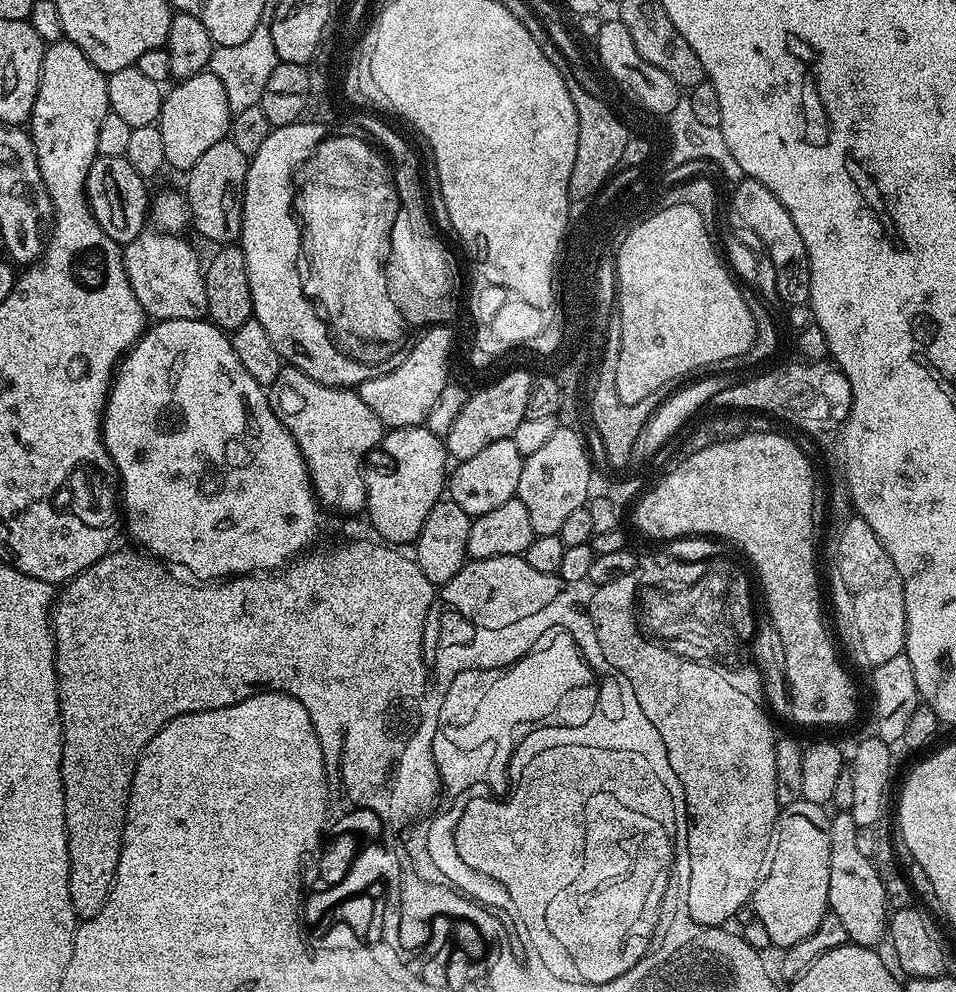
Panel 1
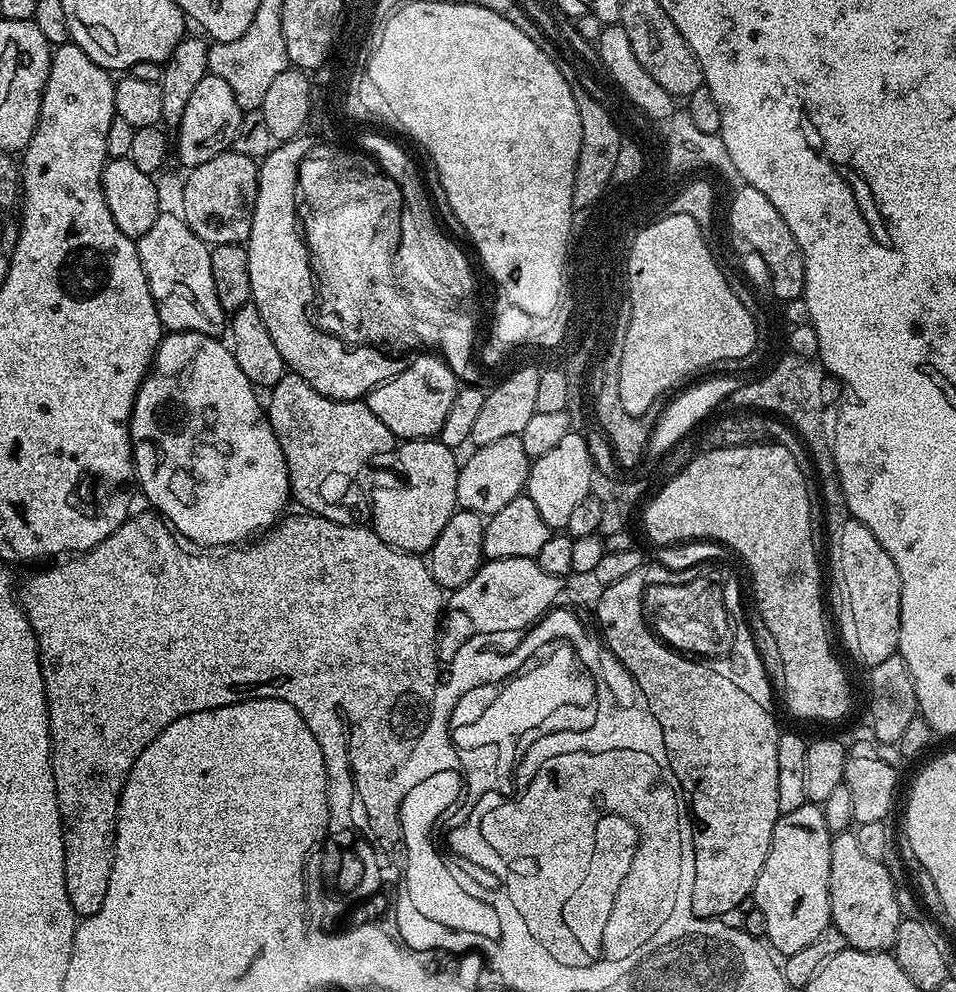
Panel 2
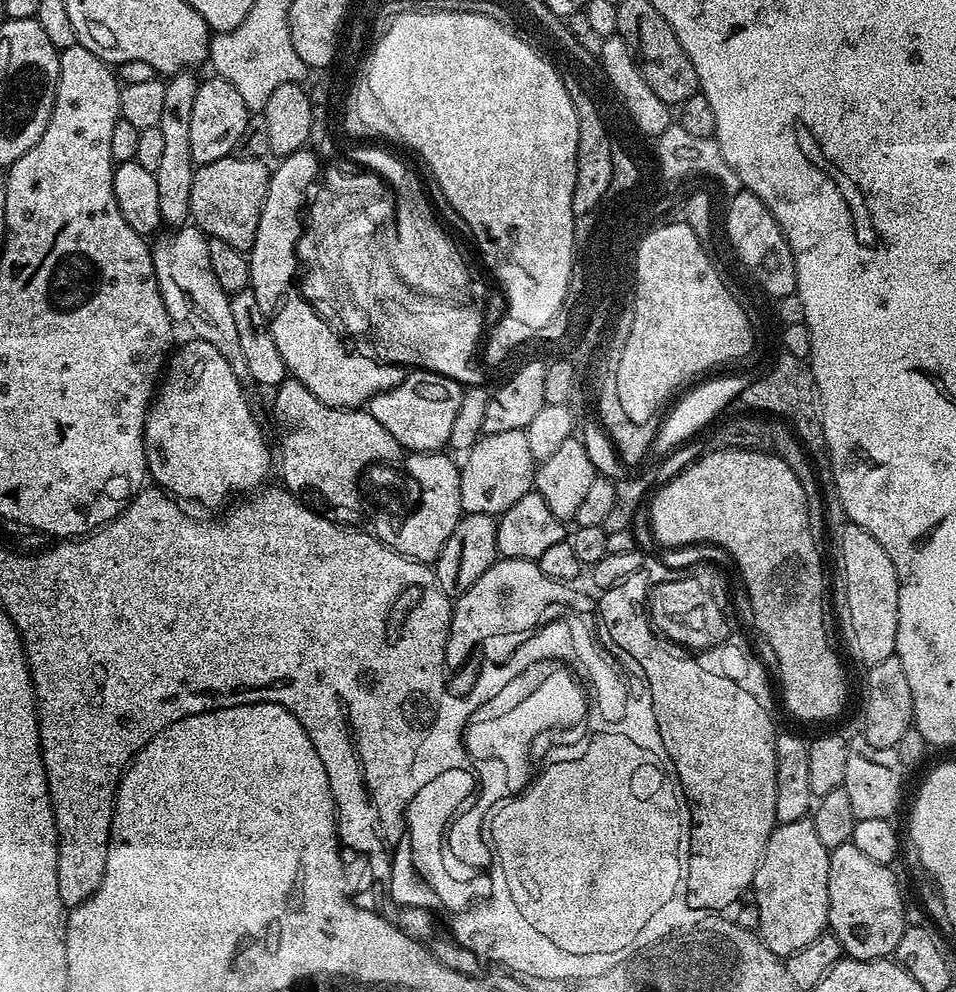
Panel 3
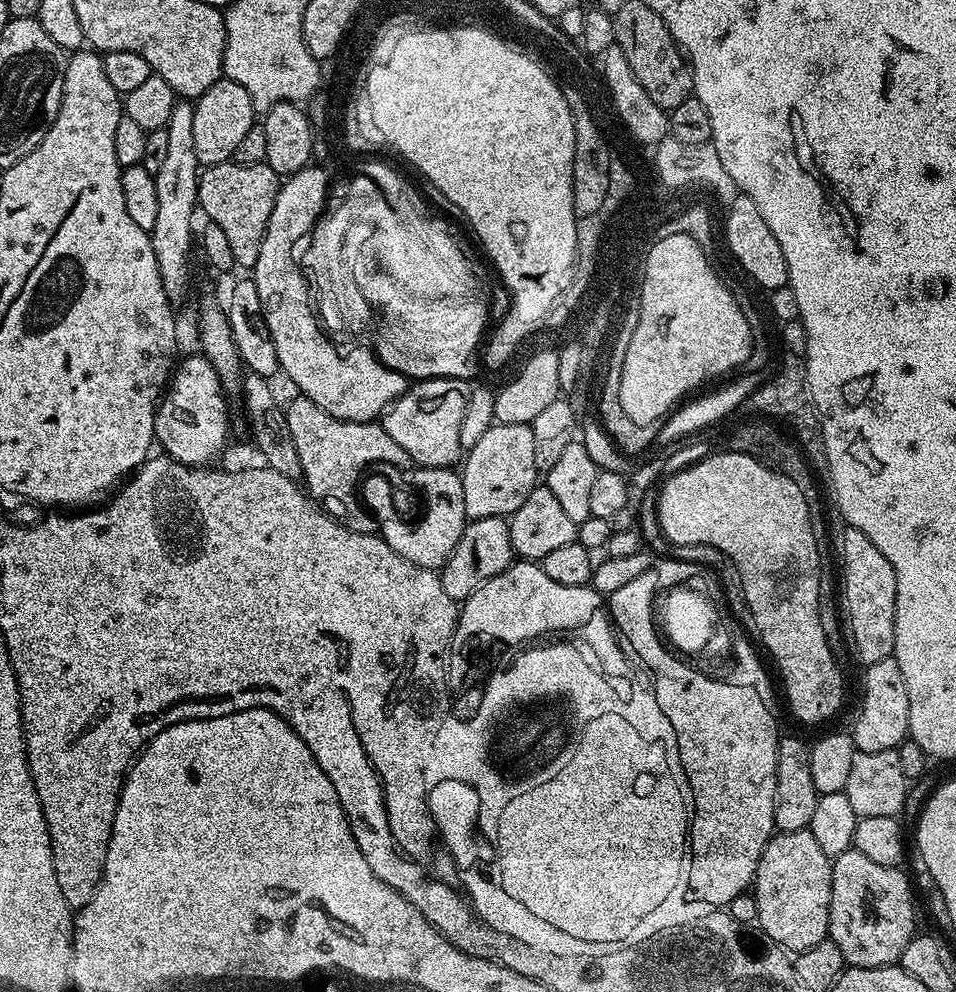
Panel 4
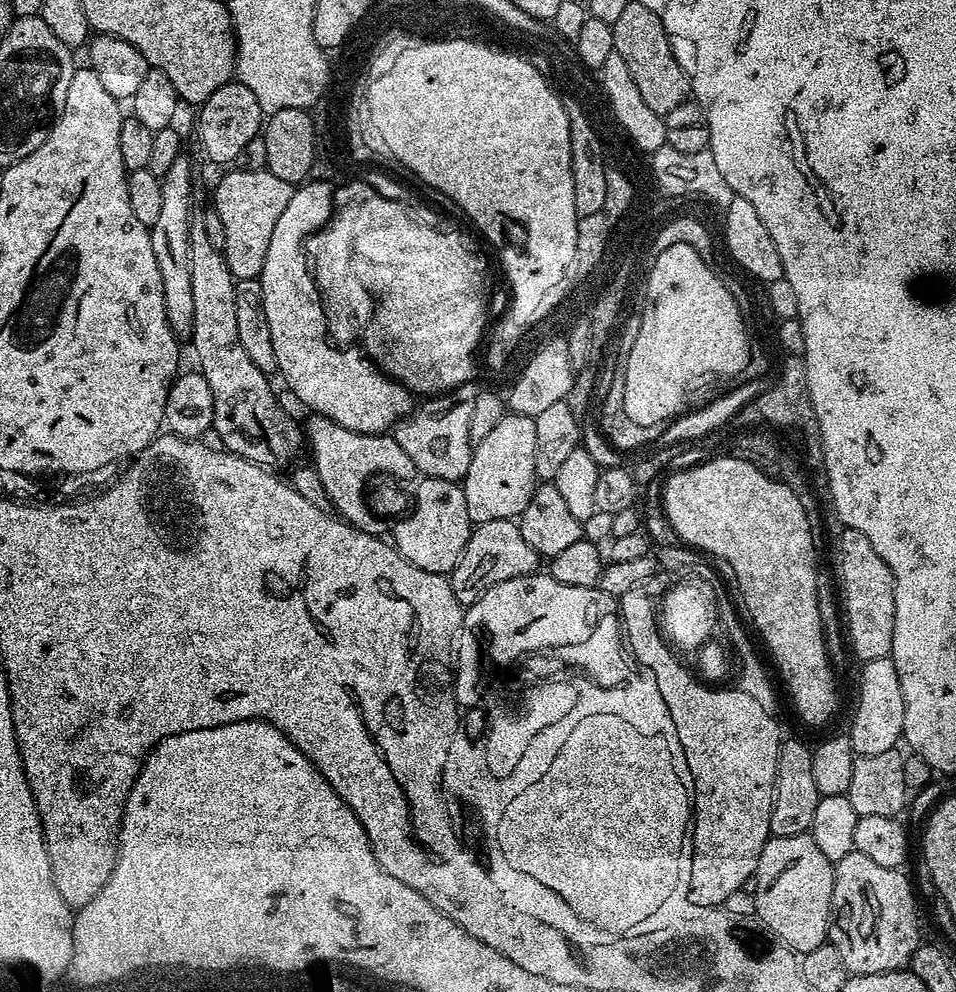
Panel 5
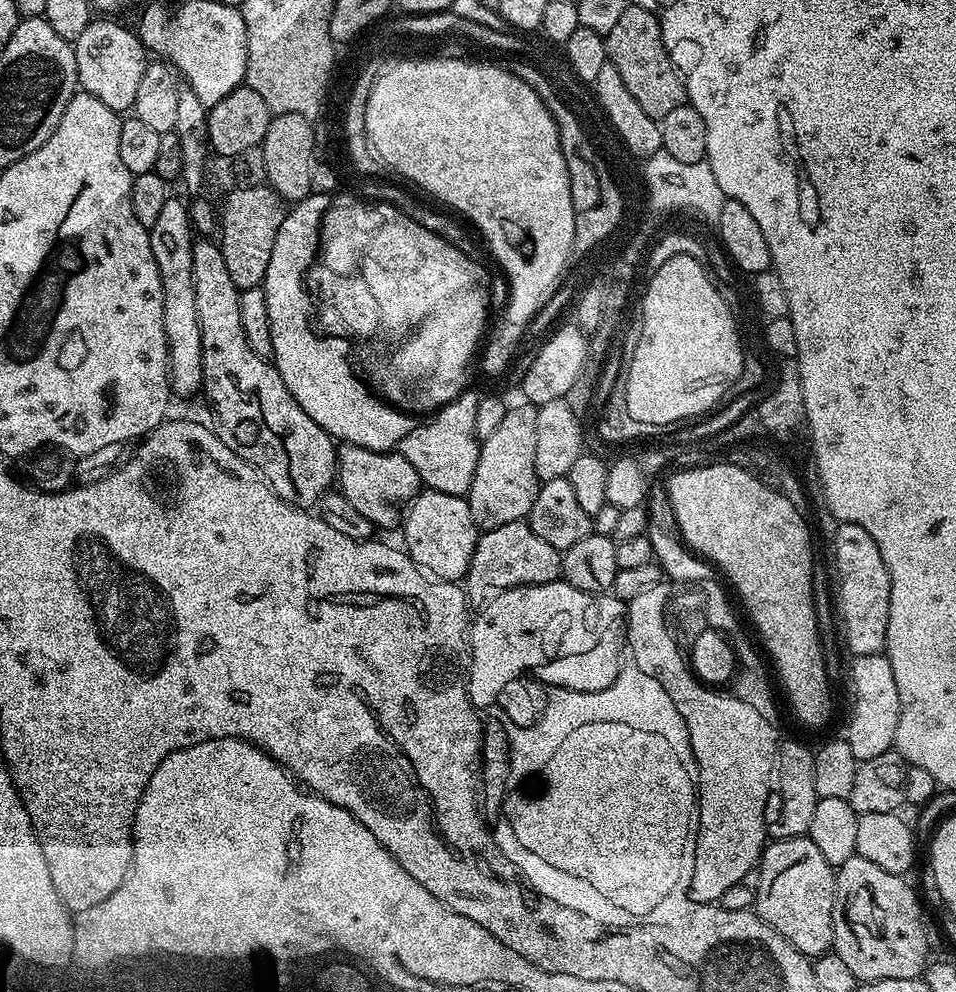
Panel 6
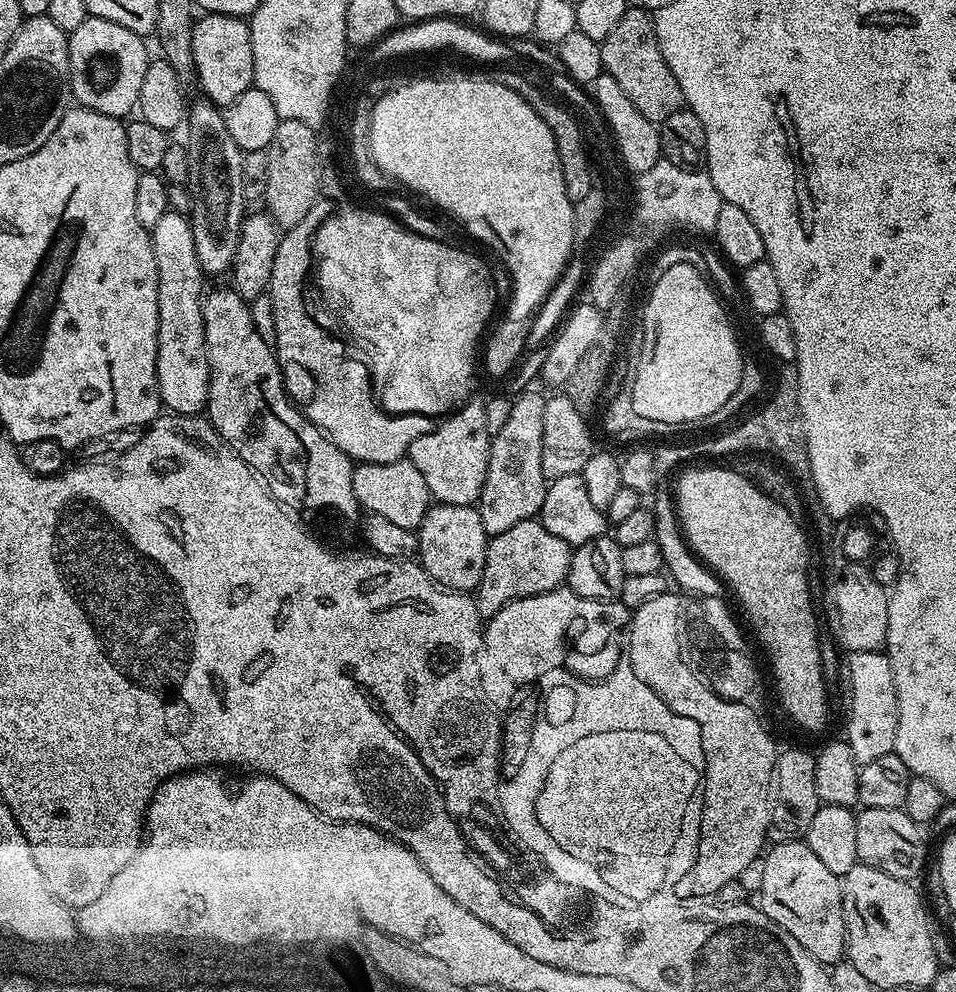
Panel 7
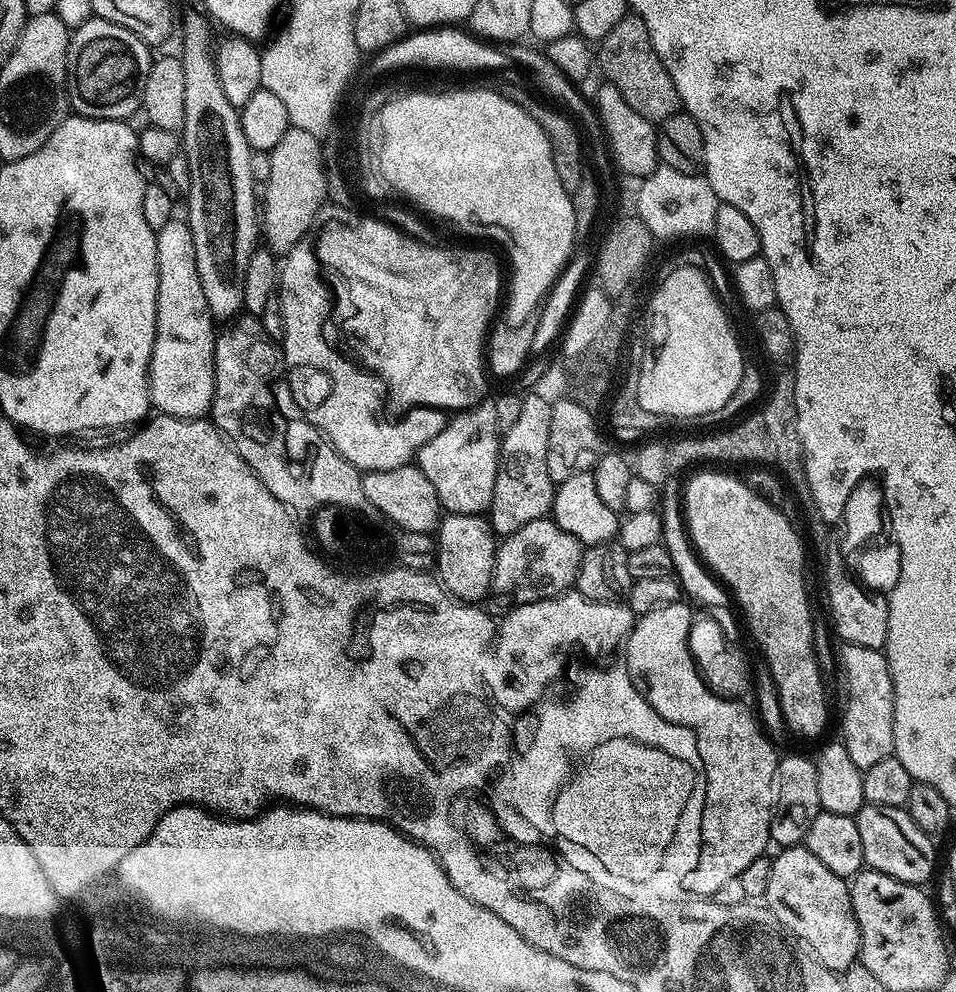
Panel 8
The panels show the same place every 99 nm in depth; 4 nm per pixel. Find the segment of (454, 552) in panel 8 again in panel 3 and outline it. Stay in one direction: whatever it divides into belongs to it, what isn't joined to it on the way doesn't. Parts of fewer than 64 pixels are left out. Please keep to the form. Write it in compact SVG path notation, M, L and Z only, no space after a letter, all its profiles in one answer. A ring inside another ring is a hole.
M443 451L414 452L407 457L406 475L415 487L416 484L420 487L420 505L401 524L399 521L398 527L386 540L388 547L394 549L399 556L409 556L411 560L426 565L436 561L442 546L446 546L446 538L454 534L454 526L458 526L464 512L460 489L461 465L455 464L451 455L444 455Z

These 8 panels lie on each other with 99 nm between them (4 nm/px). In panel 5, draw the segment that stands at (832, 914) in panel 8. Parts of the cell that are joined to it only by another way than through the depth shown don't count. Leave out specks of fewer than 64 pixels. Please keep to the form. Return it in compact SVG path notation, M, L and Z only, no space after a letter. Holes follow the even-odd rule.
M769 835L756 867L755 884L756 916L779 943L797 954L826 943L828 922L832 918L834 864L822 854L822 850L818 850L811 835Z

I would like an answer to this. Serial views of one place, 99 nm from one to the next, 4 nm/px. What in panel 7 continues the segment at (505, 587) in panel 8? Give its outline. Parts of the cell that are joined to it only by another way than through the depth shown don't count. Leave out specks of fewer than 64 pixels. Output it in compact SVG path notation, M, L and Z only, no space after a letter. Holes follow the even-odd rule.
M539 519L518 522L510 530L491 537L486 550L486 566L482 570L480 584L474 590L476 609L481 618L491 618L510 602L546 594L561 587L568 579L573 545L562 542L550 534Z

